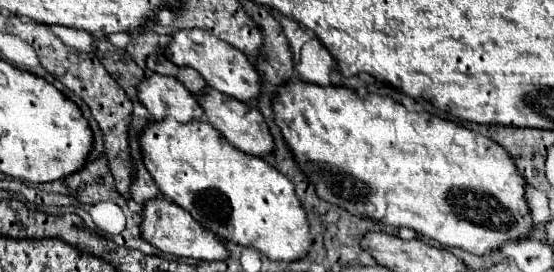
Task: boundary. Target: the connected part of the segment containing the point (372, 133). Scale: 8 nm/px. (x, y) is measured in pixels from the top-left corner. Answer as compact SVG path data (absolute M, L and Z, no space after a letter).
M291 80L287 86L283 86L279 90L279 94L273 100L273 110L275 110L277 126L281 128L287 144L291 146L299 168L315 184L317 194L323 200L345 208L351 214L373 218L373 220L379 220L383 224L397 226L397 228L401 228L401 226L413 228L419 232L419 236L437 240L441 246L457 246L457 248L463 248L463 250L467 250L471 254L479 254L479 256L489 256L491 252L499 250L505 242L521 240L533 230L533 218L531 218L531 212L527 206L527 198L525 198L527 182L525 182L525 176L521 174L521 170L515 166L513 158L509 158L507 150L503 146L499 146L497 142L493 142L491 138L477 134L461 124L455 124L449 118L441 118L441 116L429 114L429 112L411 112L403 104L395 102L389 96L367 94L365 98L359 98L355 94L355 90L351 90L351 88L325 88L325 86L301 82L301 80Z

